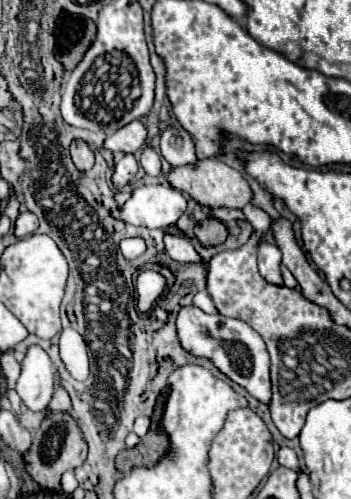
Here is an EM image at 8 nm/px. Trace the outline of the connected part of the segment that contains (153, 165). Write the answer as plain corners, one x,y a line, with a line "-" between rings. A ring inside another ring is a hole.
151,147
143,149
139,163
141,163
141,167
145,169
147,175
159,175
161,173
161,157

